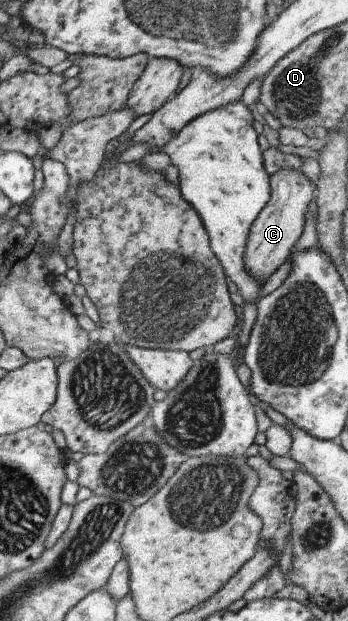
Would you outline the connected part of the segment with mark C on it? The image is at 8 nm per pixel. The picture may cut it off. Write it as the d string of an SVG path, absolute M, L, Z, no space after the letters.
M282 170L270 178L269 201L257 214L256 220L252 221L243 256L245 272L260 285L264 285L272 273L284 264L294 244L302 236L306 226L304 214L316 192L316 187L300 171Z

